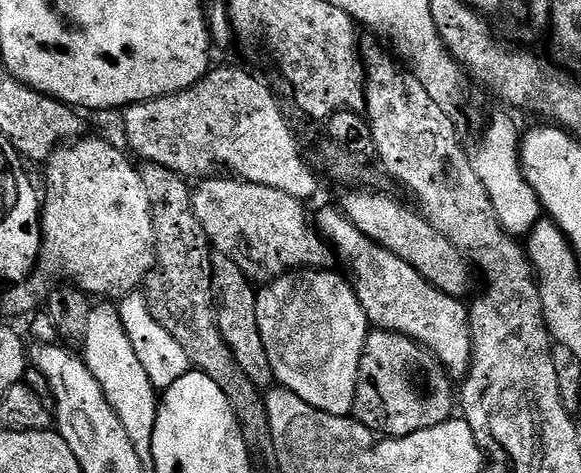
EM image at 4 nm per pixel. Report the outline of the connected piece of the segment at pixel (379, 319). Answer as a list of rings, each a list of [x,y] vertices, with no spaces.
[[[339,208],[318,210],[314,213],[314,224],[320,236],[332,246],[339,264],[340,261],[344,264],[343,272],[350,278],[358,303],[362,303],[362,311],[366,311],[369,326],[414,339],[444,364],[449,377],[463,379],[472,361],[468,305],[459,297],[438,291],[429,281],[422,279],[410,263],[362,235],[362,231],[358,231]]]

